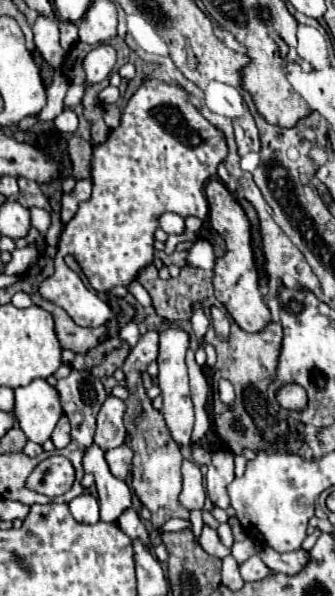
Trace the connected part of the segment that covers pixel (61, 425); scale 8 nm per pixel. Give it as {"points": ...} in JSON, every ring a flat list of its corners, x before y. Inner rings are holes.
{"points":[[62,417,60,421,58,421,58,425,56,425,56,429,54,429,54,433,52,433,52,443,54,443,54,447,56,449,64,449,64,447,68,447,70,445,70,423,68,423,68,419,66,417]]}

